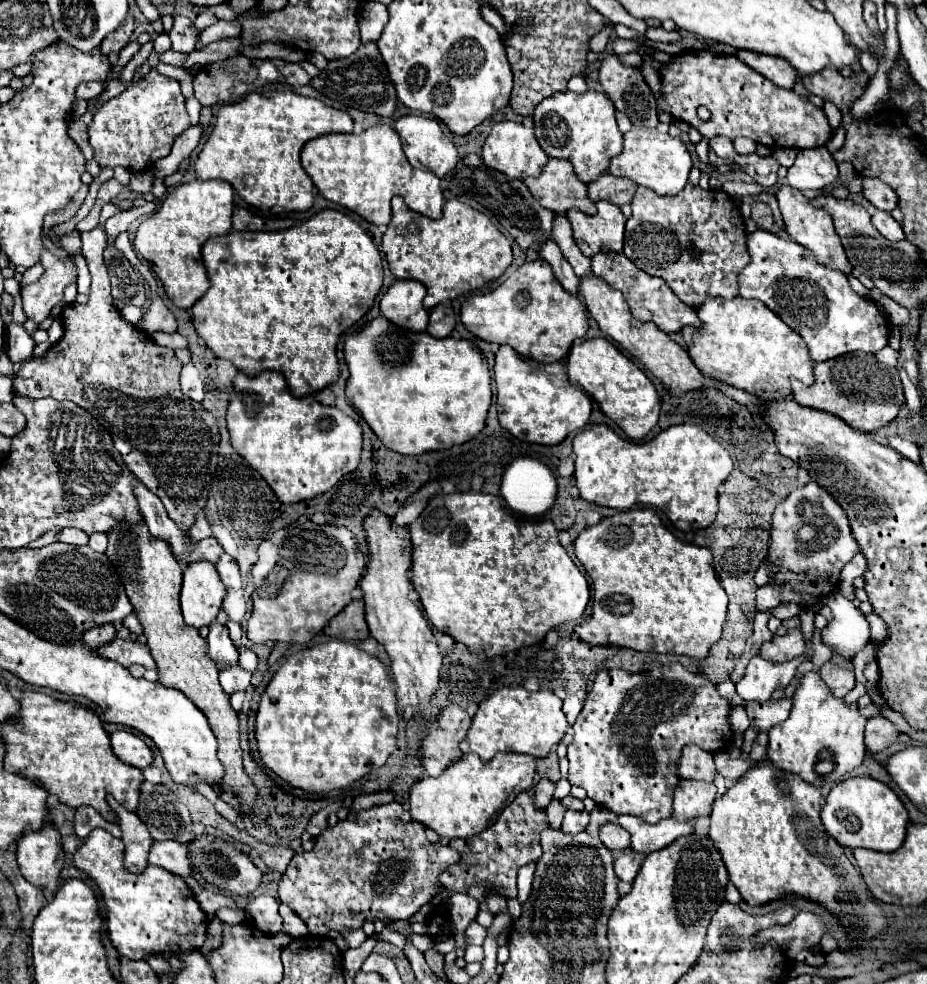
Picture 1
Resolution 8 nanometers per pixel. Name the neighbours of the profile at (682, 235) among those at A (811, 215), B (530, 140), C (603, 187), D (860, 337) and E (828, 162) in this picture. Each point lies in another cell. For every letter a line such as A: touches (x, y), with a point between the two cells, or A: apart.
A: apart
B: apart
C: touches (633, 195)
D: touches (745, 266)
E: apart

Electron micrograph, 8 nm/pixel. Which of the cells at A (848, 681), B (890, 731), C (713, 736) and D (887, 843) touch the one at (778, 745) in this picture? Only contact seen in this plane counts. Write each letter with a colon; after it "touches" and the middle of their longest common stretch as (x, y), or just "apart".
A: touches (828, 687)
B: touches (863, 737)
C: apart
D: touches (840, 780)

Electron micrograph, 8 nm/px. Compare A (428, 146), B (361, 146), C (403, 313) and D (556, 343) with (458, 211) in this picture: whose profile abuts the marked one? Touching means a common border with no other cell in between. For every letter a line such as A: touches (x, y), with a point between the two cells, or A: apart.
A: apart
B: touches (413, 210)
C: touches (423, 285)
D: touches (472, 291)

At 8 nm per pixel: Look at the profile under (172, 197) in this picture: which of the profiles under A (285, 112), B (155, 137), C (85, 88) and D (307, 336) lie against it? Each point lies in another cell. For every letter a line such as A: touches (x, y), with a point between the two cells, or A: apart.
A: touches (220, 179)
B: apart
C: apart
D: touches (205, 266)

